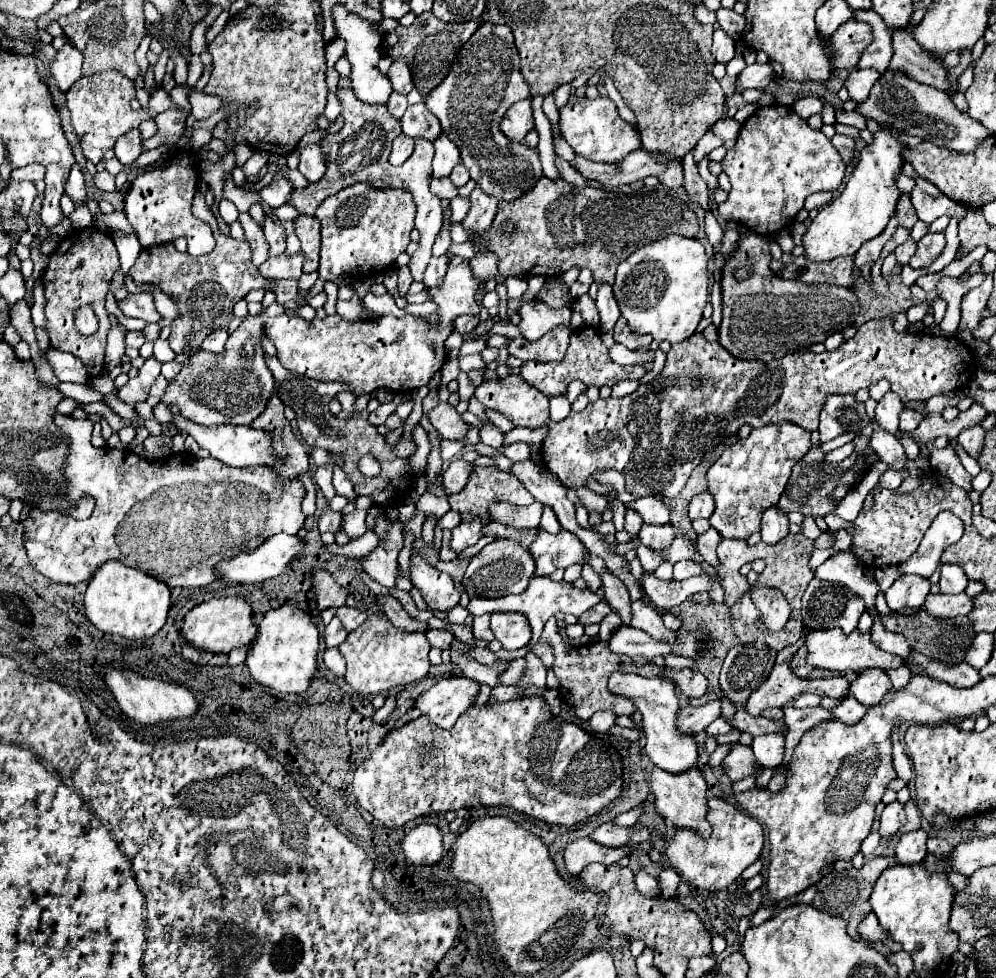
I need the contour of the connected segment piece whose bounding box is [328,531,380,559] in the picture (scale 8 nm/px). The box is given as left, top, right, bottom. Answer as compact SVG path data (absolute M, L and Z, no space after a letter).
M368 531L366 535L362 535L358 539L352 539L344 547L338 547L336 543L332 543L328 549L336 555L342 555L342 557L358 557L360 559L360 557L372 553L376 549L376 543L380 543L380 539L376 535L372 535L372 531Z

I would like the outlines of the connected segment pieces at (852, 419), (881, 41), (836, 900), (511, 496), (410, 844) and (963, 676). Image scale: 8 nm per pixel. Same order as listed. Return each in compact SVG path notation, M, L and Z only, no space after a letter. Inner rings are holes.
M830 395L820 411L820 441L826 443L842 433L860 435L868 423L864 403L858 403L854 395Z
M858 9L858 11L854 11L854 19L870 23L872 33L874 33L874 41L864 51L860 61L856 63L856 69L874 69L874 71L882 73L888 67L888 61L892 57L892 37L888 33L886 23L872 9L868 9L868 11L866 9Z
M874 857L874 859L868 859L862 869L852 867L850 871L832 871L816 883L816 897L810 905L820 911L826 911L830 915L842 917L848 923L846 931L852 935L852 939L862 939L858 933L858 925L872 911L870 903L868 903L872 887L876 883L876 879L882 875L882 871L888 867L894 867L894 865L898 865L894 857Z
M492 466L478 467L476 471L472 471L464 491L448 495L450 507L460 513L462 521L470 521L470 519L478 517L485 523L490 522L490 505L492 503L500 503L501 501L514 505L530 505L530 503L534 503L532 495L528 495L528 491L522 487L522 483L514 475L500 471Z
M422 823L402 839L406 861L412 865L434 865L442 859L442 833L436 825Z
M910 651L910 655L904 661L906 667L922 667L922 671L942 683L948 683L952 687L974 687L980 681L980 675L974 667L960 663L960 665L946 665L938 659L928 659L926 655L920 655L918 651Z

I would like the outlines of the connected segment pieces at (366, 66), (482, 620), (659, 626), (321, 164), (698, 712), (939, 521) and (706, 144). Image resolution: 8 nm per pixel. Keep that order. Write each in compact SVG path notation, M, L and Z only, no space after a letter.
M336 5L332 9L332 19L334 19L334 29L336 29L336 37L346 41L346 55L348 61L352 65L352 91L354 95L370 105L386 105L388 97L392 93L390 81L386 75L382 75L378 71L378 61L380 61L380 41L382 35L376 33L372 23L366 23L366 19L360 19L358 15L352 15L352 11L348 11L344 5Z
M480 615L480 617L474 617L474 625L472 625L472 633L474 633L474 639L480 639L480 641L492 641L494 639L494 633L490 629L490 615Z
M642 601L632 603L632 623L630 627L642 629L654 639L676 639L674 631L668 631L662 623L662 615L656 613L652 607L644 605Z
M306 145L300 151L298 169L312 183L318 181L326 173L326 159L324 159L324 153L320 151L320 145Z
M720 699L702 705L702 707L684 707L680 709L676 727L680 733L684 735L698 735L700 731L704 731L716 717L720 717Z
M942 511L930 525L930 529L924 533L924 539L918 547L918 551L912 555L912 559L906 559L900 565L902 573L914 573L920 577L930 577L938 565L942 551L958 541L958 535L962 535L962 523L956 515Z
M708 131L708 133L698 141L698 145L694 147L694 159L696 159L696 163L700 163L702 157L706 157L712 149L716 149L716 147L720 147L720 145L724 145L724 139L720 139L718 135L714 135L714 131Z

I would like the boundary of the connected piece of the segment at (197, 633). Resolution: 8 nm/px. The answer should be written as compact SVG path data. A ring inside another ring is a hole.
M226 597L226 599L210 599L196 605L186 613L180 635L200 651L224 653L228 655L232 649L246 647L256 637L256 625L252 623L252 609L242 597Z

